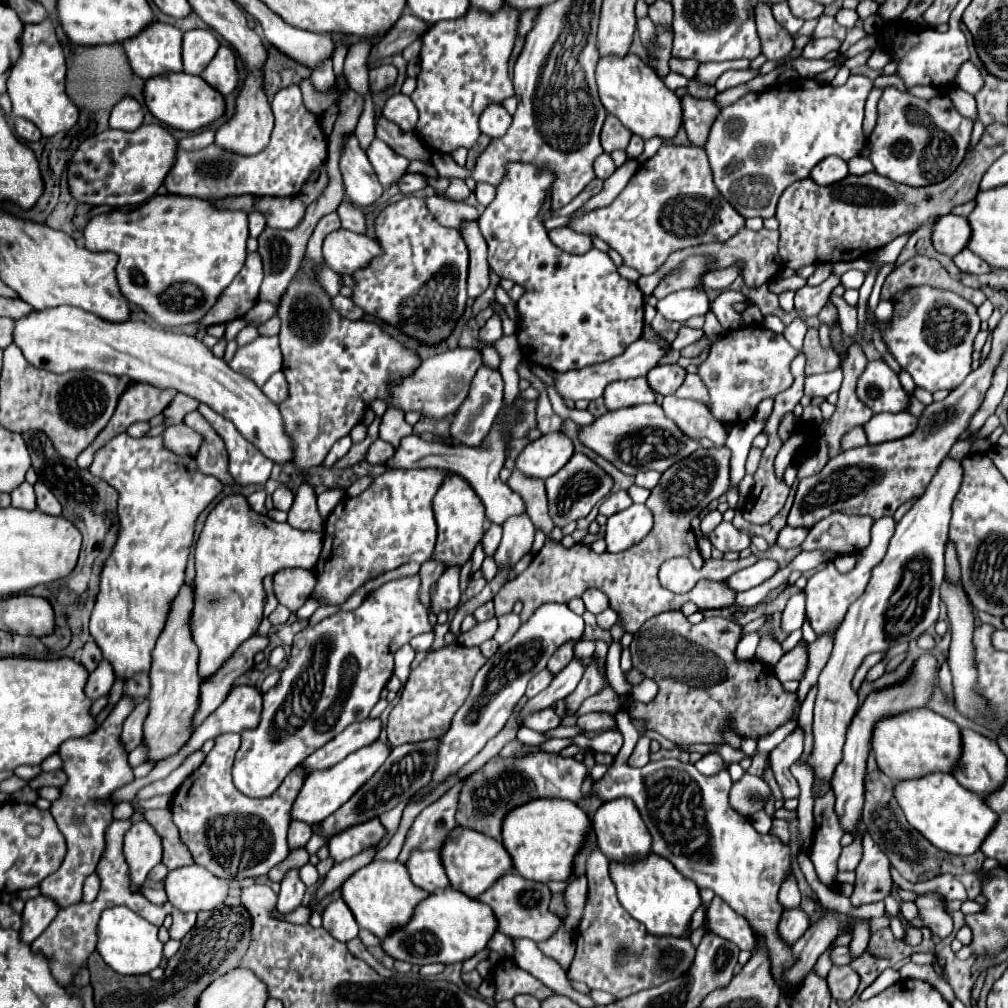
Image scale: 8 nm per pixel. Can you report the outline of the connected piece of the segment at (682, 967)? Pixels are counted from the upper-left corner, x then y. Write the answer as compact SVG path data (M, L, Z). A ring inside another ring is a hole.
M594 847L594 851L586 859L586 877L588 877L588 897L586 897L582 919L576 929L576 957L568 969L570 981L586 983L590 989L608 991L614 997L622 999L632 993L662 985L664 981L688 971L688 965L692 965L692 957L696 953L690 939L686 939L686 937L652 937L644 929L644 925L640 925L636 919L628 917L628 911L620 905L620 901L616 897L616 887L612 885L612 879L608 877L608 857L598 847ZM620 947L626 947L624 955L618 953Z

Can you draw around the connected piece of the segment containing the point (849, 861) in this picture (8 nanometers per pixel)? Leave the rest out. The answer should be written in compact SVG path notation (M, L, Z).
M863 820L858 825L858 835L854 841L842 848L841 855L838 859L839 871L855 871L862 858L862 839L866 832L866 825Z

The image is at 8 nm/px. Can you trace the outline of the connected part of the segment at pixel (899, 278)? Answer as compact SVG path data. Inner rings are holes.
M922 255L908 259L904 265L896 267L886 277L886 281L882 285L882 297L892 299L896 291L908 289L914 285L924 285L924 283L928 283L932 287L942 287L942 289L950 289L954 293L960 293L962 297L968 297L968 301L976 303L978 307L986 301L986 295L980 289L970 289L970 287L962 285L960 281L952 279L938 261L922 257Z

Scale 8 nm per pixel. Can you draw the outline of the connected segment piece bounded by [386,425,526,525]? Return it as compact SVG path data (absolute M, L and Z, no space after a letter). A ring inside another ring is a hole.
M494 425L492 427L492 437L488 437L488 445L484 449L472 449L466 445L454 445L446 447L434 441L424 441L418 435L412 433L400 441L400 447L396 449L394 457L386 461L386 469L412 469L412 467L434 467L434 469L448 469L456 471L462 475L468 485L476 491L480 497L484 509L486 509L486 519L490 523L502 525L508 517L522 515L526 513L526 505L518 493L514 493L506 483L500 481L496 473L496 465L504 465L504 441L502 441L502 427Z

